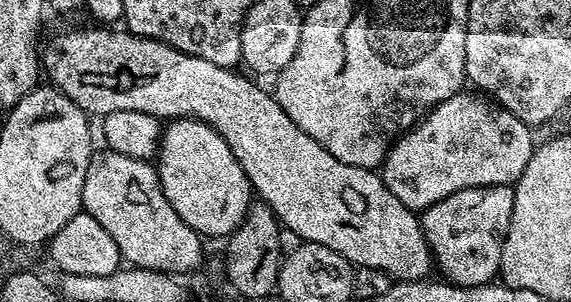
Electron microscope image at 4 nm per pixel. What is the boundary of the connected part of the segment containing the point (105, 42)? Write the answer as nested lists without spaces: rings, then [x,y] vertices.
[[[94,27],[95,29],[75,29],[55,37],[41,53],[41,65],[51,76],[50,84],[60,89],[77,107],[89,115],[102,119],[113,111],[145,111],[160,119],[191,117],[205,123],[229,143],[229,151],[241,163],[241,171],[249,179],[258,200],[268,205],[279,218],[280,226],[295,231],[302,242],[321,243],[329,251],[337,251],[352,266],[360,269],[376,269],[396,281],[422,281],[433,273],[431,248],[423,235],[420,214],[405,207],[389,187],[385,187],[382,176],[374,169],[353,167],[333,159],[317,139],[309,139],[289,115],[277,103],[277,99],[267,90],[250,81],[250,76],[242,77],[235,69],[217,67],[209,59],[177,51],[163,41],[151,37],[139,37],[119,27]]]

